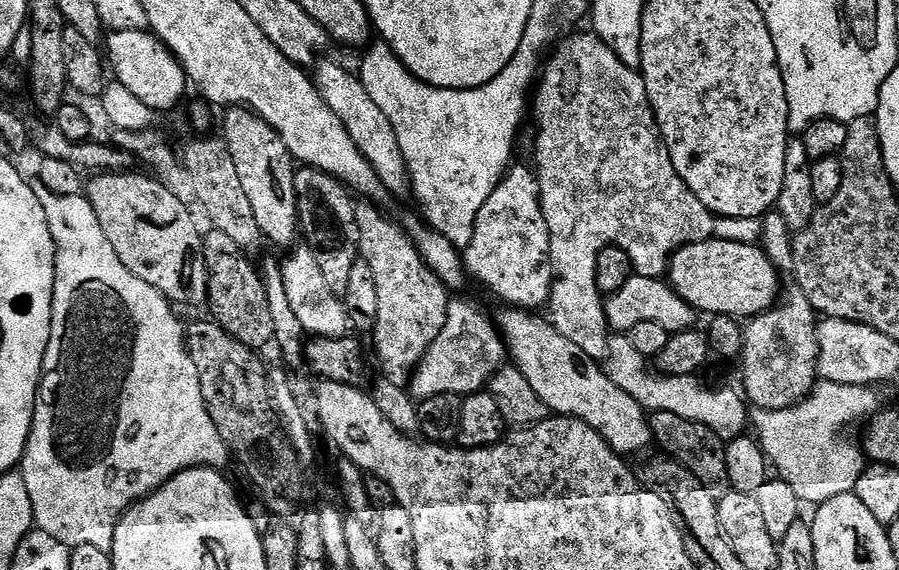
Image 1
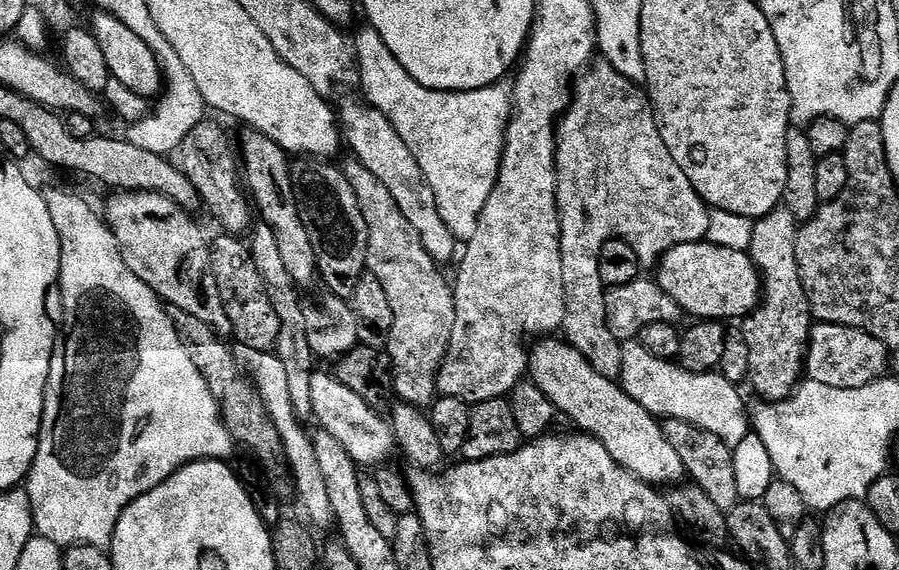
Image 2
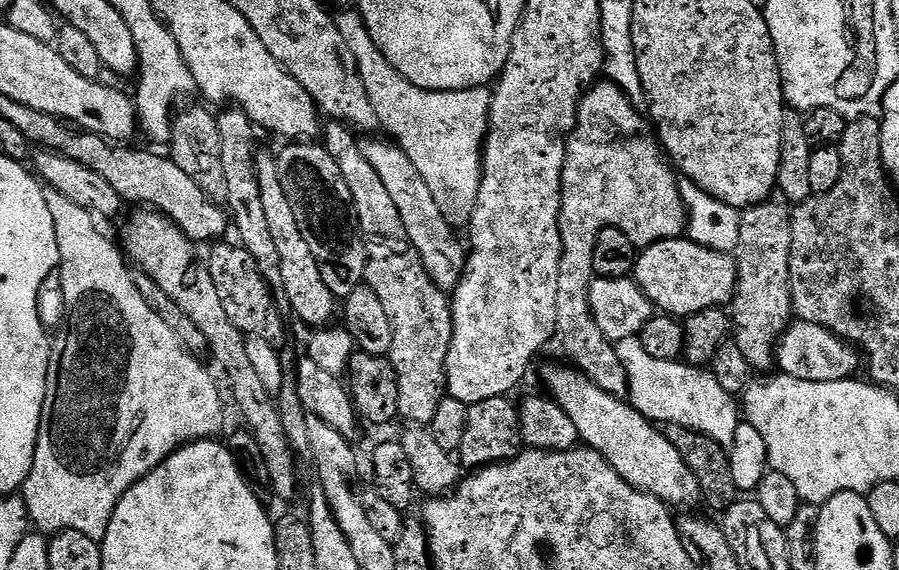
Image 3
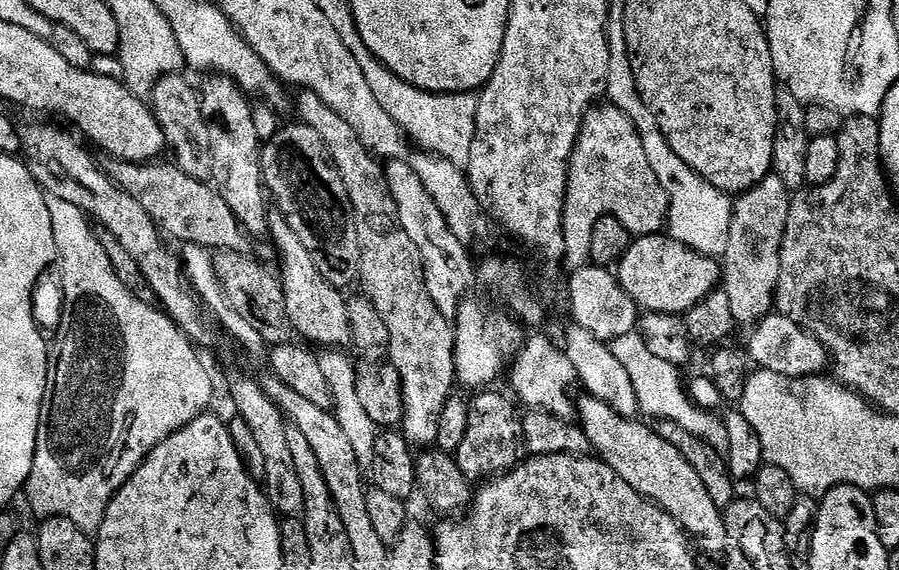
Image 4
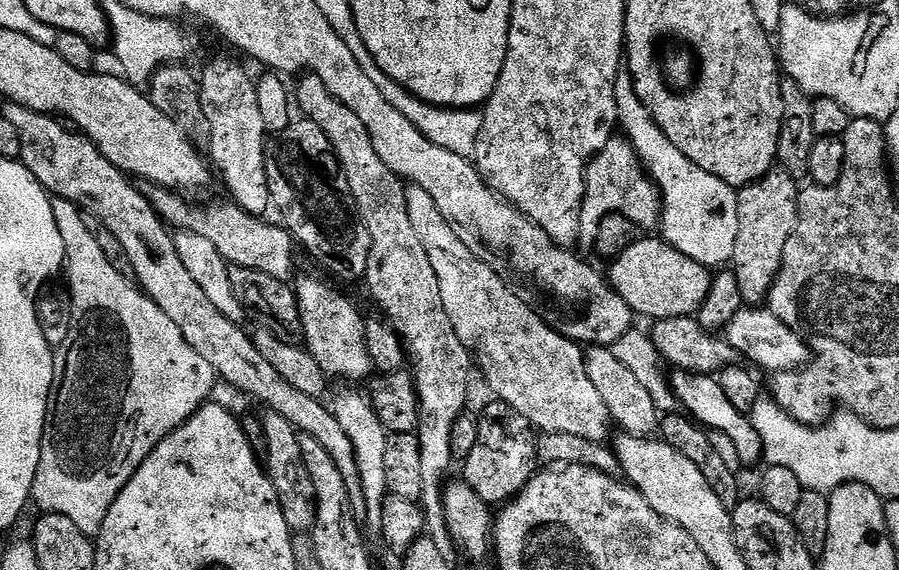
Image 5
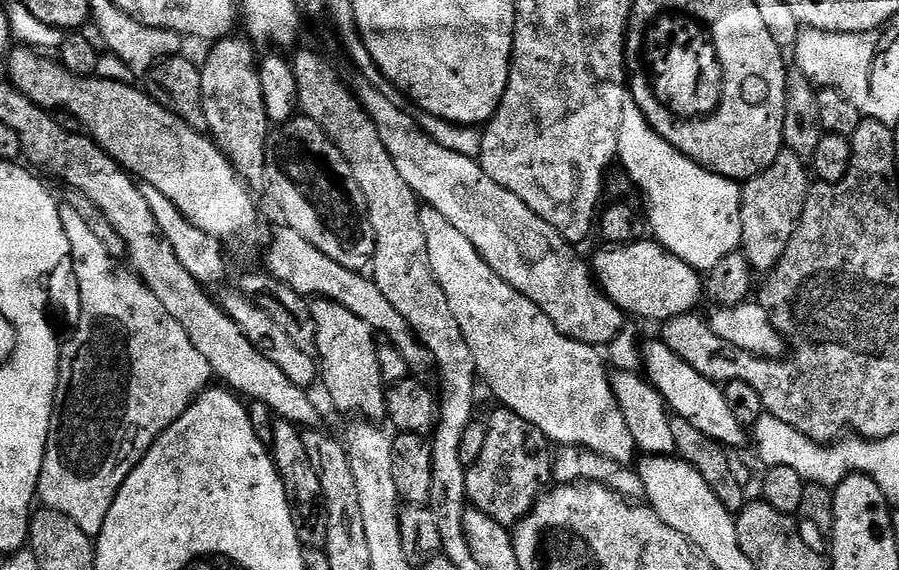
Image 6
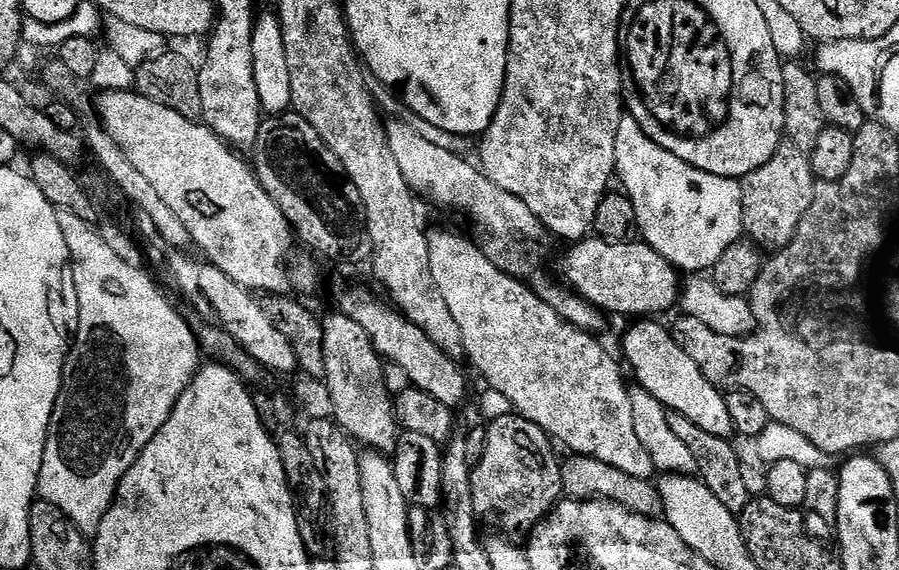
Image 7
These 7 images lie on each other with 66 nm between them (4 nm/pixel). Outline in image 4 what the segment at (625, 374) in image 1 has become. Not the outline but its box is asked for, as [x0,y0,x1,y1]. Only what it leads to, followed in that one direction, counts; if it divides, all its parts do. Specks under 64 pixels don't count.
[611,331,732,457]

